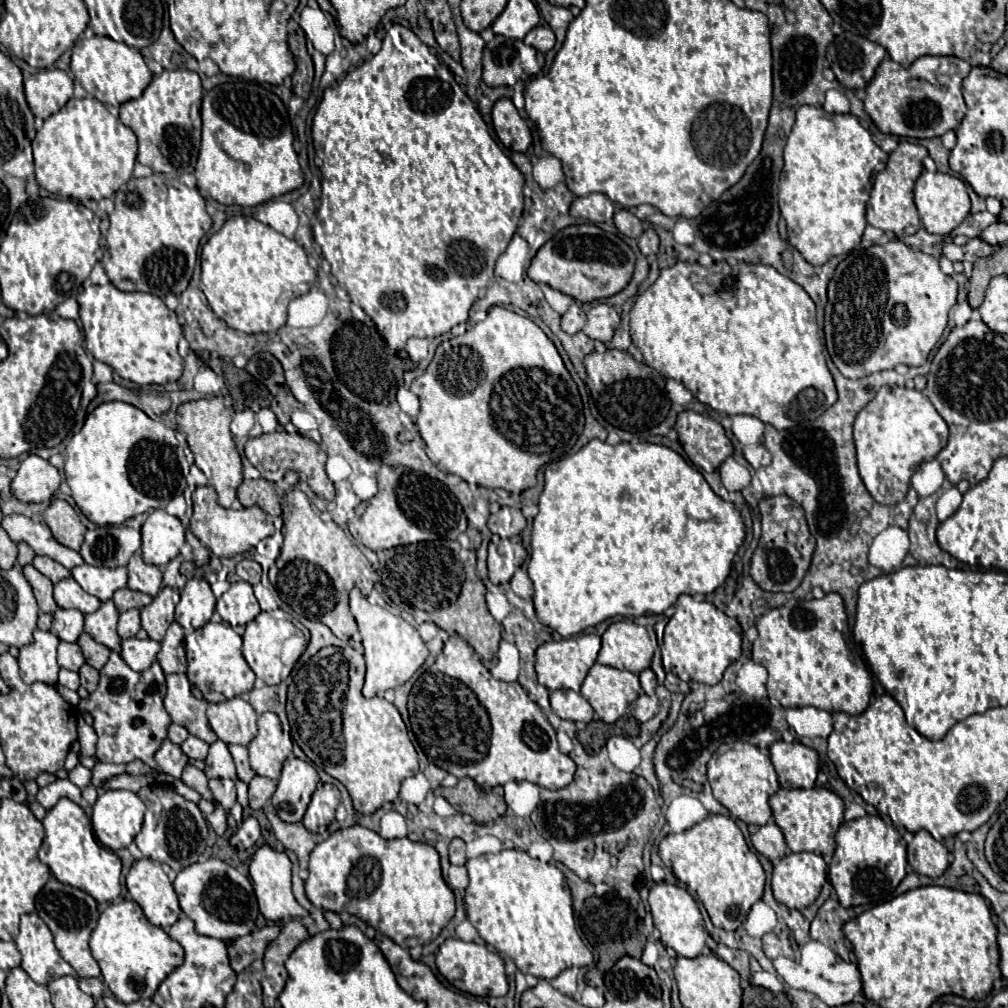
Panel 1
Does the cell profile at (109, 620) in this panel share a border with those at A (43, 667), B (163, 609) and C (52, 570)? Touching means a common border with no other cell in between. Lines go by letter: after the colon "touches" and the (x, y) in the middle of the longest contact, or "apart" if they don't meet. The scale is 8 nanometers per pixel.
A: apart
B: apart
C: apart

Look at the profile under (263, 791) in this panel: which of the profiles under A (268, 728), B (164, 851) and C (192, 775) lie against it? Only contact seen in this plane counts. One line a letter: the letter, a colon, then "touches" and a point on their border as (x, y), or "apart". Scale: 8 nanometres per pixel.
A: touches (266, 776)
B: apart
C: apart

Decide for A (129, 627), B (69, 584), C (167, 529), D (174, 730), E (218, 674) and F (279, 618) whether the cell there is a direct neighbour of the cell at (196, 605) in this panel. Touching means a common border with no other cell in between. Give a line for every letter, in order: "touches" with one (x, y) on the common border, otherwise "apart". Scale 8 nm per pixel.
A: apart
B: apart
C: apart
D: apart
E: touches (197, 628)
F: apart

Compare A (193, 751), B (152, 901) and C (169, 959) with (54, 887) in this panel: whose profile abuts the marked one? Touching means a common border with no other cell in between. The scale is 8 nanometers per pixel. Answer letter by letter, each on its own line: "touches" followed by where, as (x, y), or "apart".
A: apart
B: apart
C: touches (90, 948)

